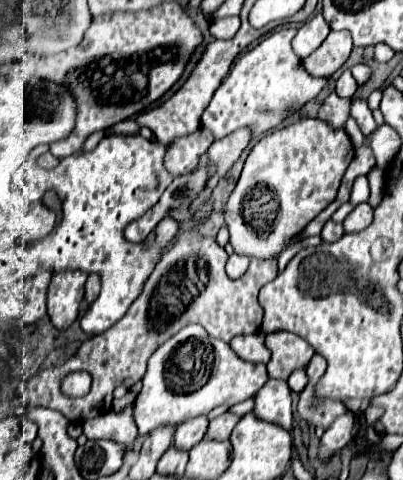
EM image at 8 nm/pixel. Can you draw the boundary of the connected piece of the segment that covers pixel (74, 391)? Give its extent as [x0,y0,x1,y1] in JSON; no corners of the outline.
[61,371,91,397]

